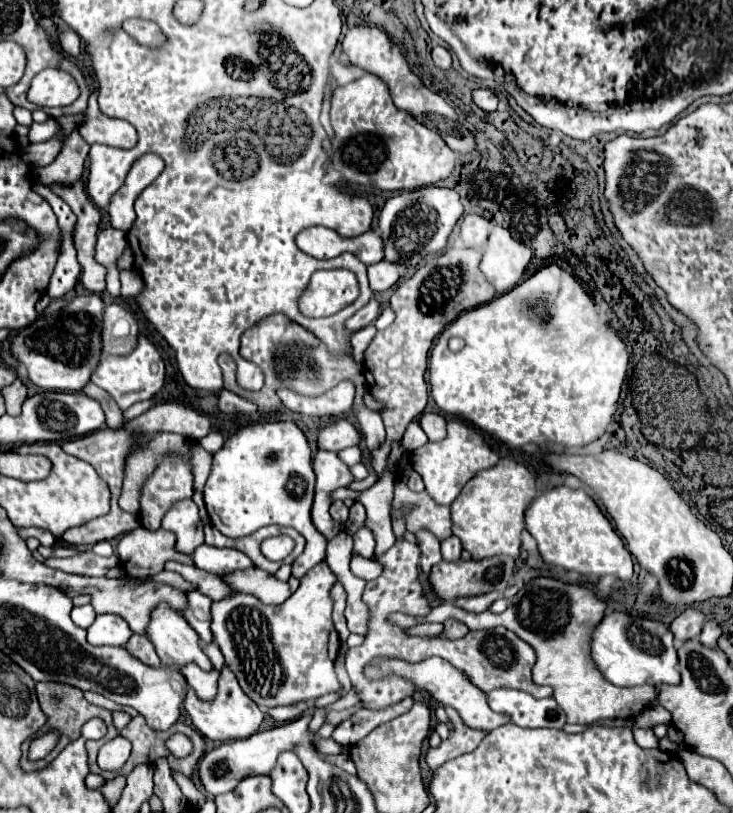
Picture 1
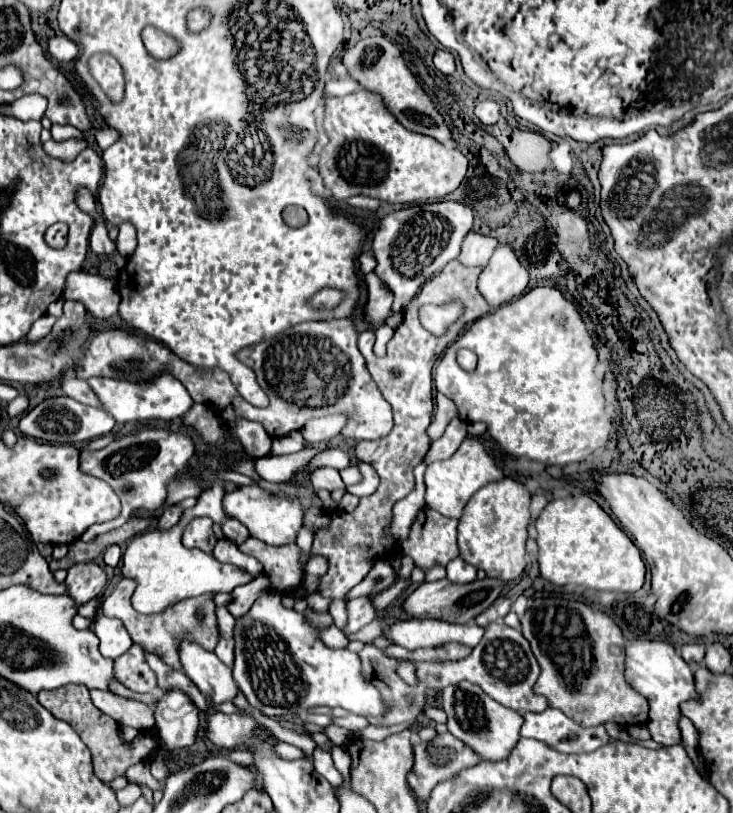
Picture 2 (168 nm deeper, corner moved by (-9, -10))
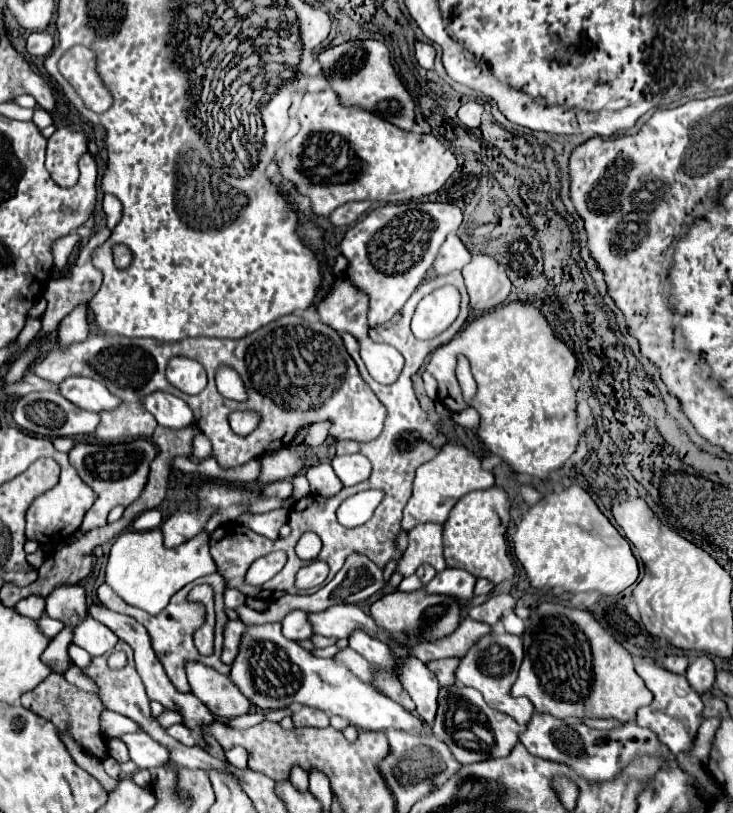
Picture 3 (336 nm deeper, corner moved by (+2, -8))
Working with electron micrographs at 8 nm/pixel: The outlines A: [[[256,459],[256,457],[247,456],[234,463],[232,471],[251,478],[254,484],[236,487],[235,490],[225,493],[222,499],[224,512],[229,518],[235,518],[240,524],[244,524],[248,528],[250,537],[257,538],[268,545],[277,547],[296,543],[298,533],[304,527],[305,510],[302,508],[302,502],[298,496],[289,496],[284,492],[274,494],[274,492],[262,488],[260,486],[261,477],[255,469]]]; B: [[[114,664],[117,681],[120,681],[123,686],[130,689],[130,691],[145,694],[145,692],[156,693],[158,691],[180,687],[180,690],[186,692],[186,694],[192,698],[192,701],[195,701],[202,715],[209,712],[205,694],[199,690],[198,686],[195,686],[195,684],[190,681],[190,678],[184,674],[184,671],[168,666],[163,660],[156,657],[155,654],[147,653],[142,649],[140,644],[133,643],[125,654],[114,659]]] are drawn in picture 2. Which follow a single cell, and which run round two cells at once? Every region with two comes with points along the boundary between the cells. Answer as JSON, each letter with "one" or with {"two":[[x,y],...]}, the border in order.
{"A":"one","B":{"two":[[146,652],[144,654],[145,659],[155,674],[156,688],[158,690]]}}

